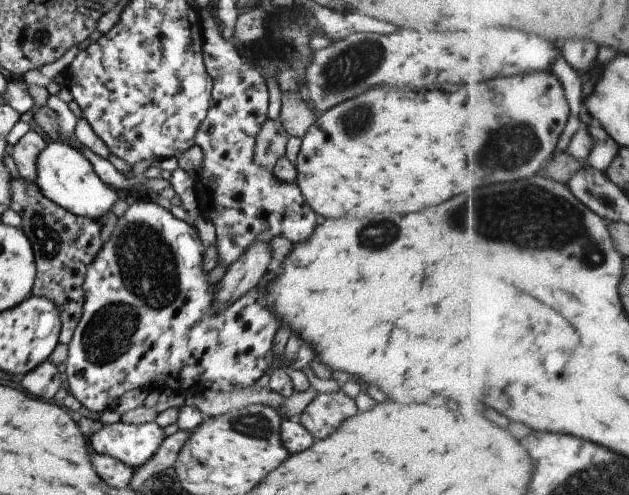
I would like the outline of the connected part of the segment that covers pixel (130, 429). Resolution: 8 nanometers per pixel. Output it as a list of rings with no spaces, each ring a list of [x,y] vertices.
[[[119,421],[94,431],[88,442],[94,453],[137,468],[156,453],[164,438],[162,427],[154,422],[125,424]]]

